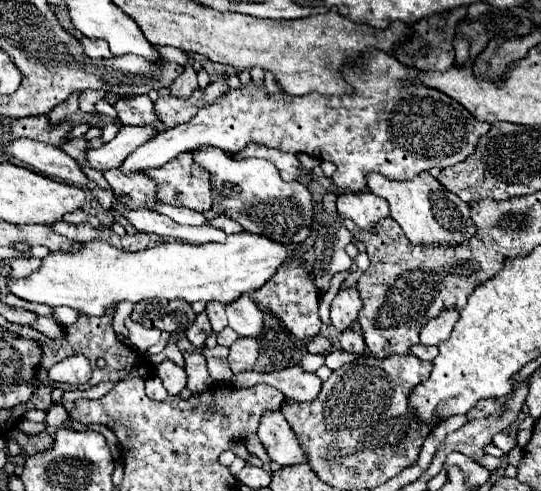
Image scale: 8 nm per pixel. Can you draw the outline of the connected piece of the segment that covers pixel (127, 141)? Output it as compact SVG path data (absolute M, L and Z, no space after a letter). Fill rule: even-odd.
M150 124L144 126L120 126L120 132L114 140L104 144L98 150L88 150L88 164L96 170L118 168L138 146L152 140L156 128Z

